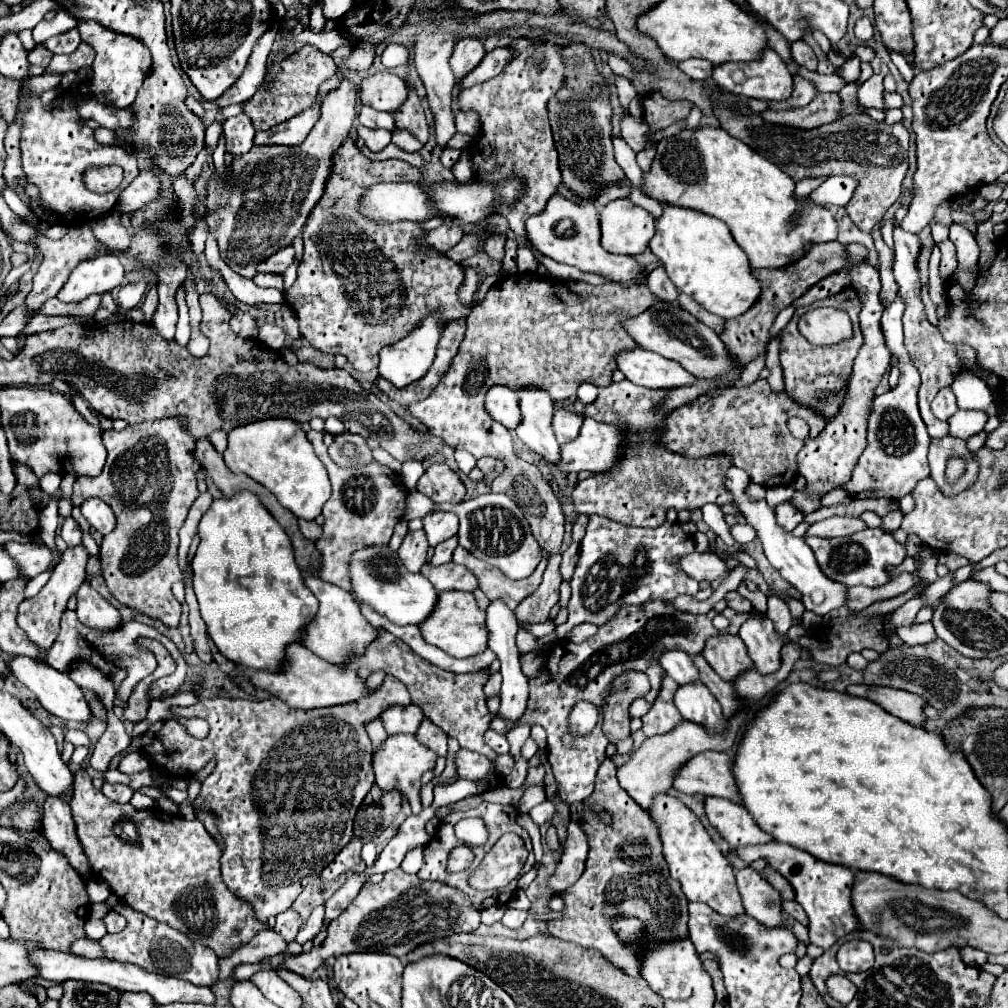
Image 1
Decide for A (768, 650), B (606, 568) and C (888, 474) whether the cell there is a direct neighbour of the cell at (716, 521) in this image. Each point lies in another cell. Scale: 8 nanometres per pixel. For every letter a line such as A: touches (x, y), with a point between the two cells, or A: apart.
A: apart
B: apart
C: apart

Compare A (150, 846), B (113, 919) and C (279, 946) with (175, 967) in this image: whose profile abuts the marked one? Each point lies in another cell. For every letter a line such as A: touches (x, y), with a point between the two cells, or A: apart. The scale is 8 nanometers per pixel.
A: touches (170, 926)
B: touches (123, 917)
C: touches (219, 968)

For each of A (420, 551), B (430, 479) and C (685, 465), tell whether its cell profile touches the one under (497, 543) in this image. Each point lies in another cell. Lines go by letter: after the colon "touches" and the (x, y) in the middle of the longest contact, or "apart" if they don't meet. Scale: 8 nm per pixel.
A: apart
B: touches (455, 503)
C: apart

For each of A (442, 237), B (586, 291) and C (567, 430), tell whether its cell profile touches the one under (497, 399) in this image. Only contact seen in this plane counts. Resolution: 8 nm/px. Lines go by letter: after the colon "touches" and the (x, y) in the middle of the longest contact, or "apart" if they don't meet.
A: apart
B: touches (486, 409)
C: apart

